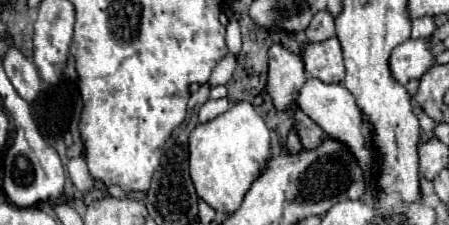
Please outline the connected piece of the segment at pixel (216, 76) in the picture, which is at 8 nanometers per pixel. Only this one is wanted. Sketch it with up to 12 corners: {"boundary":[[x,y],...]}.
{"boundary":[[227,54],[211,72],[209,84],[227,84],[235,58]]}

